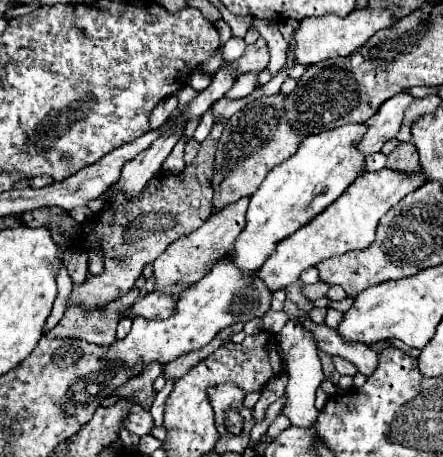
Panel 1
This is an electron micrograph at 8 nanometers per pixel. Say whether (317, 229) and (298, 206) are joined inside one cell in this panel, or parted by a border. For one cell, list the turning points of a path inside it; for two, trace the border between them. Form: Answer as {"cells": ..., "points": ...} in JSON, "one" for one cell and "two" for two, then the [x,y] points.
{"cells":"two","points":[[279,245],[284,238],[295,234],[302,226],[308,225],[312,218],[319,217],[322,210],[328,209],[328,206],[331,206],[341,196]]}

